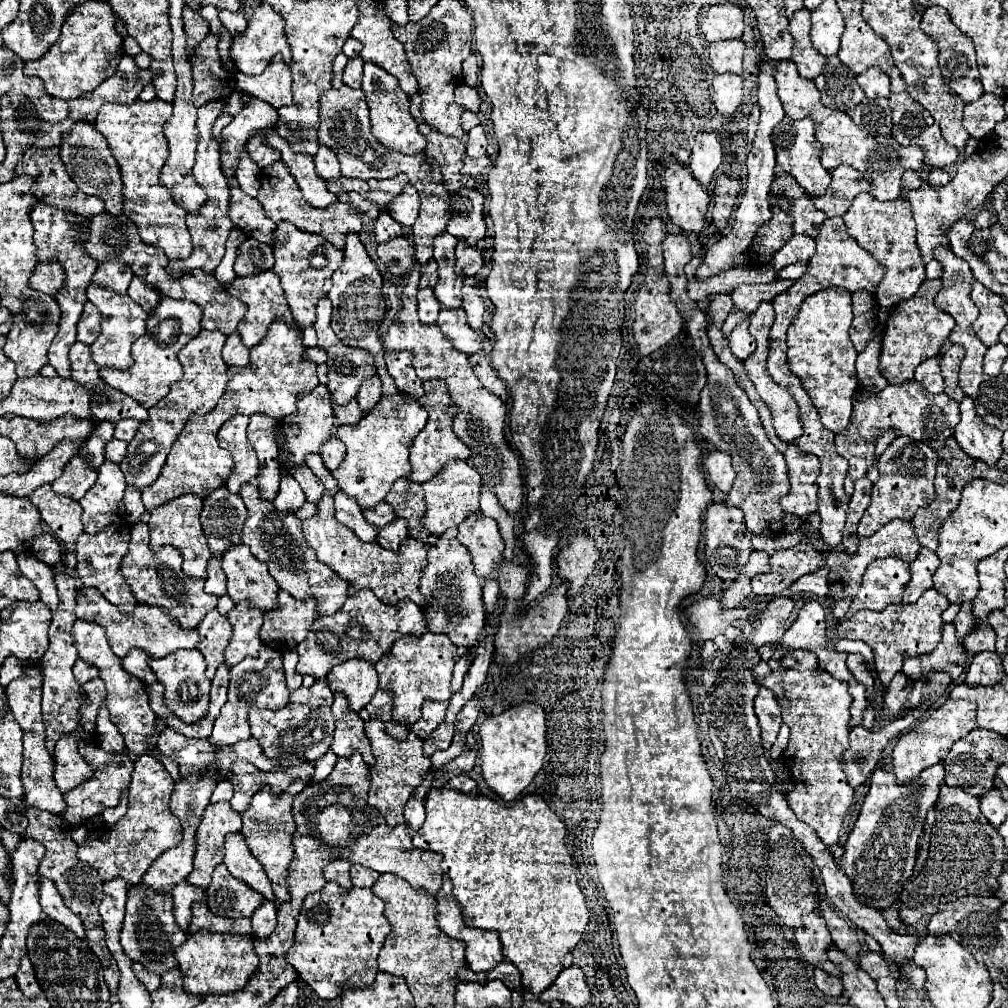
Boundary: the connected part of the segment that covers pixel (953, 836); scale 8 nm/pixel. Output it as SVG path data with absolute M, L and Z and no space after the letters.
M940 786L940 796L934 806L936 822L930 834L930 850L920 872L906 884L900 894L902 908L898 912L904 924L916 924L924 914L946 900L956 900L958 896L992 896L998 888L998 876L1004 862L1004 838L980 812L980 800L962 792L960 788Z

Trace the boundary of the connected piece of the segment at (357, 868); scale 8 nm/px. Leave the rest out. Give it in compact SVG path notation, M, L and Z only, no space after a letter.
M352 864L350 868L350 880L354 886L362 886L362 888L372 888L374 882L378 880L378 872L362 866L362 864Z

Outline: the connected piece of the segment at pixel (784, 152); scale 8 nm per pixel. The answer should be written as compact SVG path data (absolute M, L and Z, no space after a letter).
M784 116L782 122L772 130L772 144L774 144L774 150L776 150L778 164L784 168L786 174L794 176L796 182L808 194L820 196L822 192L826 192L826 188L830 184L830 172L826 168L822 168L822 164L820 164L822 146L814 138L814 122L810 118L792 120L792 118Z

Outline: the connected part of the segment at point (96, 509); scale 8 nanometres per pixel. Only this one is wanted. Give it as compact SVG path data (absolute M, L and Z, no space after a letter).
M106 460L98 468L96 484L80 500L85 532L88 532L88 534L100 532L108 524L118 522L120 518L126 516L124 502L122 502L126 486L128 484L126 484L124 474L122 474L118 464Z

